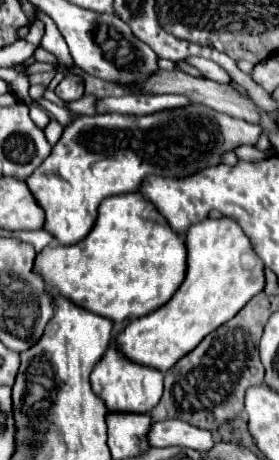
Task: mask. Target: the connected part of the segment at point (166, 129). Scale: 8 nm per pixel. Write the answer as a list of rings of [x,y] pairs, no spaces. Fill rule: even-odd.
[[[188,104],[182,108],[172,108],[148,116],[128,116],[128,114],[104,114],[104,116],[82,116],[76,118],[70,126],[64,128],[62,138],[52,148],[52,154],[46,162],[34,170],[26,180],[34,198],[46,212],[44,228],[54,234],[60,244],[80,242],[96,222],[98,206],[104,198],[136,192],[146,176],[168,176],[168,178],[186,178],[206,170],[208,166],[222,164],[224,152],[234,152],[242,144],[254,146],[260,138],[262,128],[230,114],[216,112],[208,106]]]

